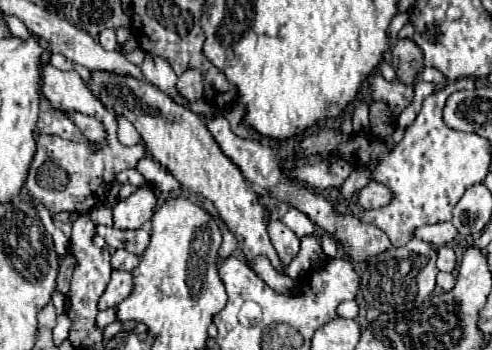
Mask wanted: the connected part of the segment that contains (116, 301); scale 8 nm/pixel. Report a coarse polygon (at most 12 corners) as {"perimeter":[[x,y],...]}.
{"perimeter":[[112,271],[98,309],[118,307],[134,289],[132,273]]}

